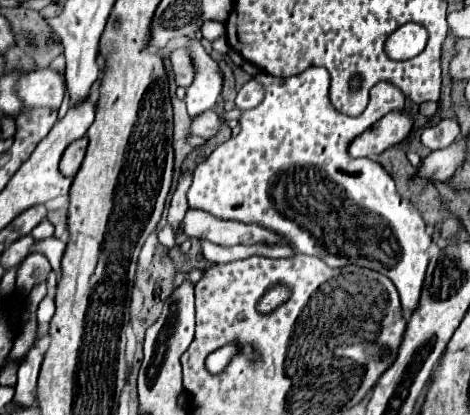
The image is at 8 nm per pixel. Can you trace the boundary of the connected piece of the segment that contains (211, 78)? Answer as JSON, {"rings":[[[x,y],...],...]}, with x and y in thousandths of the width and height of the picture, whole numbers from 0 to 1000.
{"rings":[[[423,94],[402,99],[402,128],[411,137],[419,181],[411,205],[398,214],[398,267],[402,282],[419,282],[440,263],[453,263],[466,229],[470,229],[470,200],[474,200],[474,176],[466,171],[466,157],[436,128],[428,113]]]}

